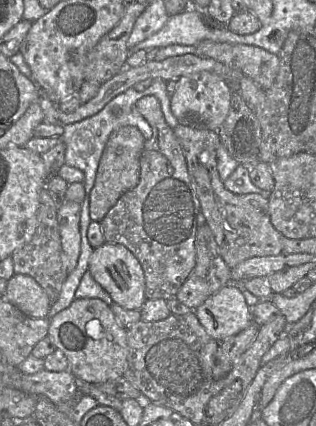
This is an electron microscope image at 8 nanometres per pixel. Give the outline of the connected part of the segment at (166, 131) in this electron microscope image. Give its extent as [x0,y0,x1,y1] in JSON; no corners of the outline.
[101,96,201,299]

